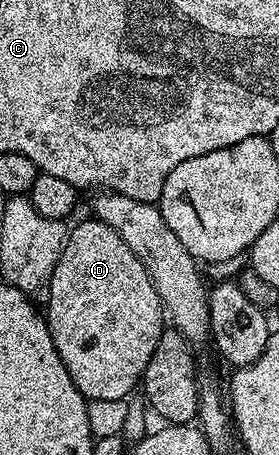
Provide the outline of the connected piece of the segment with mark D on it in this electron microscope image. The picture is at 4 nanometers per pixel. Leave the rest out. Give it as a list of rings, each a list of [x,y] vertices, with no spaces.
[[[93,218],[69,229],[52,274],[50,296],[44,301],[44,315],[56,354],[60,354],[60,362],[64,362],[68,378],[72,378],[76,390],[80,390],[87,401],[126,400],[129,392],[139,387],[152,358],[152,350],[156,350],[156,342],[160,342],[164,331],[162,299],[160,294],[156,294],[156,286],[152,286],[148,270],[144,270],[140,258],[132,254],[128,242],[124,242],[112,226],[104,226],[104,222]]]

